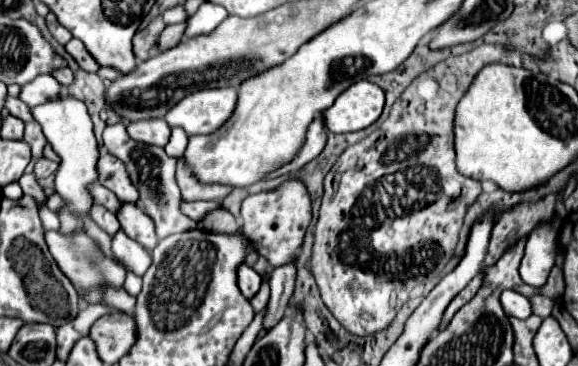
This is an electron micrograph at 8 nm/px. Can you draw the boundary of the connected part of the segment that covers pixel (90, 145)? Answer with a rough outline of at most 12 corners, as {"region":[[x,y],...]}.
{"region":[[73,97],[33,107],[61,157],[55,189],[69,205],[61,229],[83,229],[99,157],[85,103]]}

